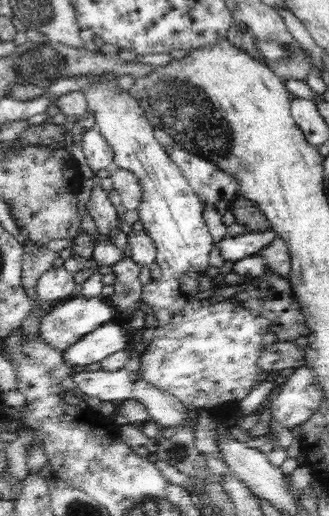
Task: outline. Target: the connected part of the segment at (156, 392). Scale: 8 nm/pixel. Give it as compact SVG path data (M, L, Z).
M139 341L136 347L131 351L131 359L120 369L114 373L106 371L80 371L71 375L74 385L84 392L84 395L89 396L91 399L98 398L101 402L110 402L112 404L119 404L128 399L134 399L142 403L149 414L150 422L154 422L161 429L166 427L173 427L178 429L190 425L190 416L188 408L186 408L174 395L161 391L158 387L147 383L146 380L140 376L140 357L144 351L143 345Z

